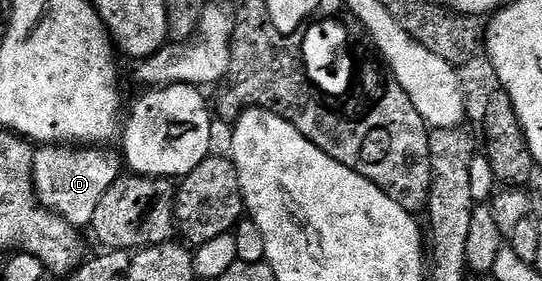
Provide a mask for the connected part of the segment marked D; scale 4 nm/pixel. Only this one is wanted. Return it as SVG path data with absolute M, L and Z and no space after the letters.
M43 146L33 158L35 196L40 205L56 212L75 228L88 227L97 214L97 205L105 198L105 190L121 175L121 156L118 151L106 152L103 146Z

